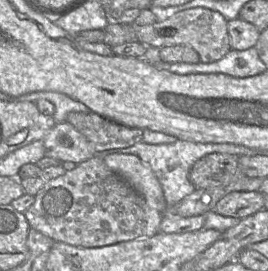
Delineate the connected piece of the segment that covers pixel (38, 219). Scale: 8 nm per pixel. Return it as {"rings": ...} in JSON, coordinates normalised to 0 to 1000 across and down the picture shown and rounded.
{"rings":[[[362,568],[287,605],[276,624],[246,631],[235,646],[168,672],[164,690],[127,727],[127,749],[90,786],[112,841],[209,893],[284,911],[384,911],[459,889],[567,875],[597,856],[612,793],[563,764],[500,694],[403,620],[384,579]]]}

